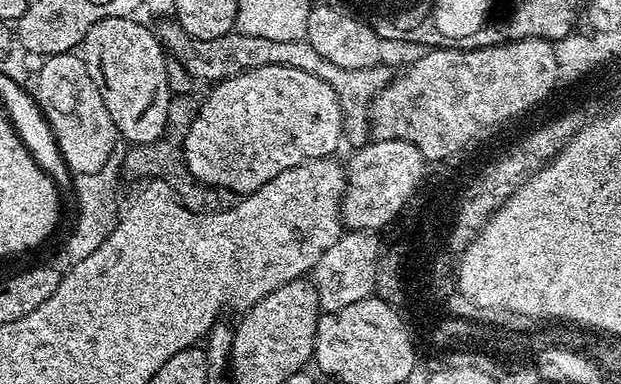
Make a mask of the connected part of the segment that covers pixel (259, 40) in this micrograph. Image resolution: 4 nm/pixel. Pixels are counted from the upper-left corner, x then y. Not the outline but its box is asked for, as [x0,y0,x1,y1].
[158,17,394,149]

